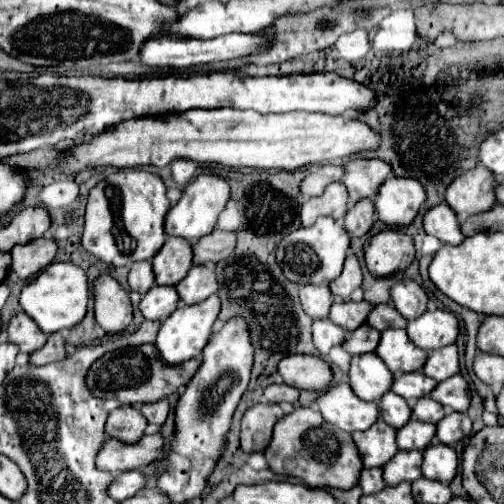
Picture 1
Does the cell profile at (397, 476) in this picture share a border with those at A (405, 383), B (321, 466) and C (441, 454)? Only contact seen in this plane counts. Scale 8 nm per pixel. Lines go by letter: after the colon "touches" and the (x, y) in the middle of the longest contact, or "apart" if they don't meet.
A: apart
B: apart
C: touches (421, 464)

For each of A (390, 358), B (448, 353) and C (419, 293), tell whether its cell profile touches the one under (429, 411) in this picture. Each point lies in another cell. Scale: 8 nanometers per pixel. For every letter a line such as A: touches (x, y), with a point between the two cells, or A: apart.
A: apart
B: apart
C: apart

